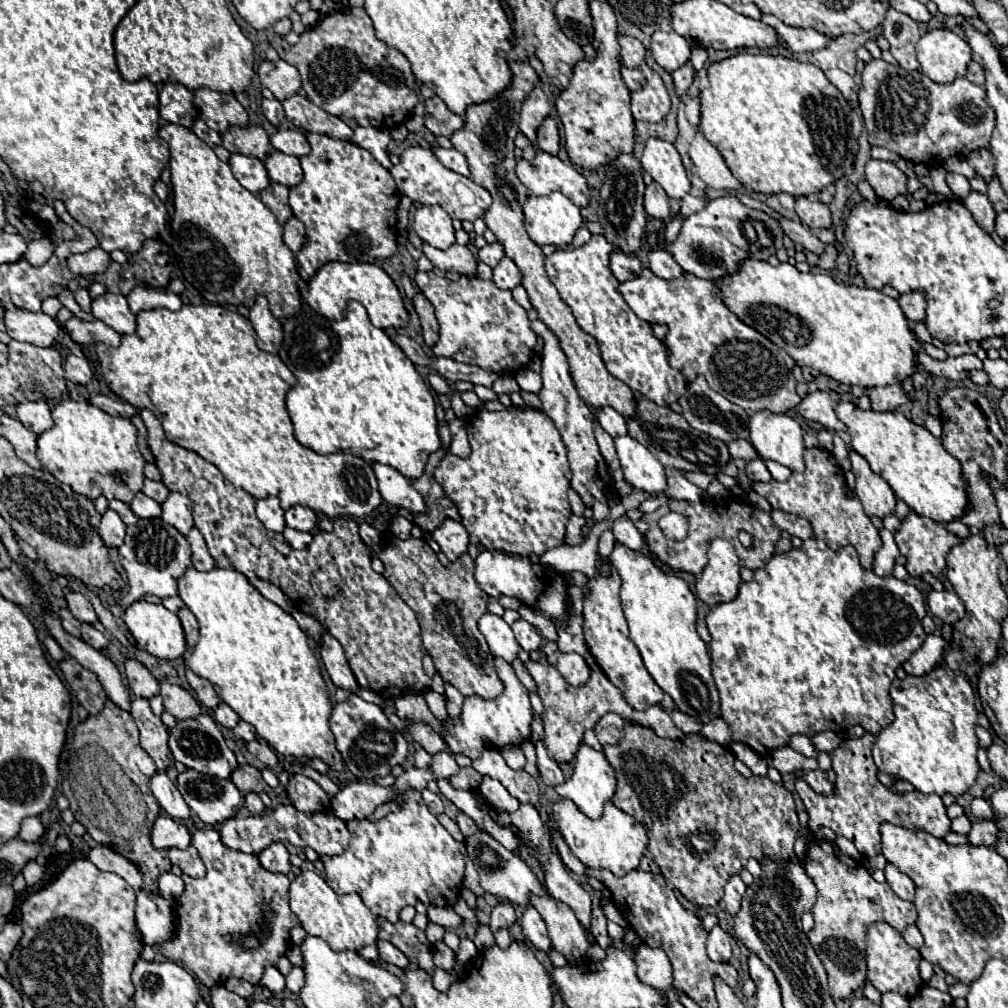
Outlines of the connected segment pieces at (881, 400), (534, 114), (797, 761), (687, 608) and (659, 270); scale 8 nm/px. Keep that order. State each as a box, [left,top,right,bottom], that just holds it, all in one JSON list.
[[869,384,907,412],[519,86,551,148],[769,746,817,774],[609,542,719,724],[647,250,683,280]]

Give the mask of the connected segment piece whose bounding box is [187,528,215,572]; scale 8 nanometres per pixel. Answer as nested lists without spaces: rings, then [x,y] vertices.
[[[193,528],[189,534],[187,534],[187,542],[191,544],[191,550],[193,550],[193,566],[199,570],[199,572],[207,572],[207,570],[213,570],[215,568],[215,560],[213,556],[209,554],[209,548],[205,544],[205,538],[201,536],[201,532],[197,528]]]

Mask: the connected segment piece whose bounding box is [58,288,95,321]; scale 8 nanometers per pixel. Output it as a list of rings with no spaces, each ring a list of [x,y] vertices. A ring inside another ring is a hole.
[[[65,288],[65,290],[63,290],[61,294],[59,294],[58,298],[64,307],[73,312],[74,316],[81,318],[84,321],[93,321],[95,319],[92,314],[85,313],[81,309],[74,298],[73,292],[68,288]]]

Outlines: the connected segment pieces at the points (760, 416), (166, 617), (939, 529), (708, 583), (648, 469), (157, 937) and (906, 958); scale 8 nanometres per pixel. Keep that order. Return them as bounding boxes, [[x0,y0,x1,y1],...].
[[751,410,803,472],[125,602,187,660],[895,510,963,578],[697,538,739,606],[615,436,667,496],[137,890,175,946],[865,922,921,998]]

